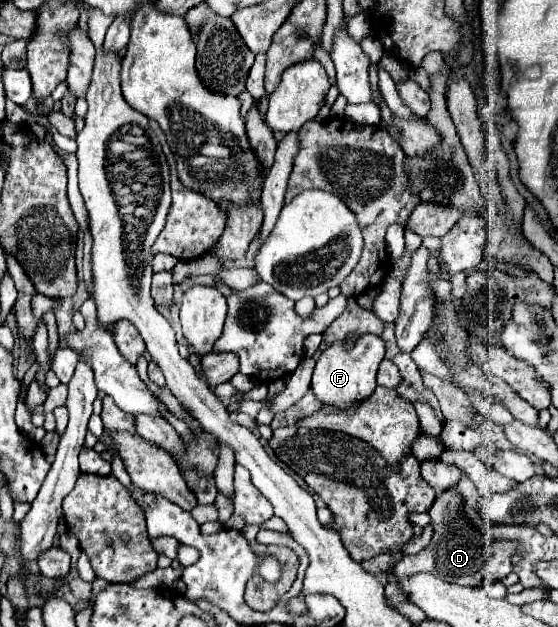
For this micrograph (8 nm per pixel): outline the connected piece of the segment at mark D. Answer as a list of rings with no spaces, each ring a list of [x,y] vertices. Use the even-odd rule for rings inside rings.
[[[456,487],[444,489],[440,495],[436,495],[436,499],[428,511],[430,519],[432,519],[430,527],[434,529],[434,535],[432,535],[426,549],[422,549],[416,555],[404,555],[398,560],[395,560],[393,555],[389,553],[378,555],[363,561],[362,566],[368,573],[374,575],[384,587],[387,582],[380,573],[390,567],[396,569],[396,573],[400,573],[400,577],[408,575],[408,573],[426,571],[426,573],[432,573],[432,575],[436,575],[448,583],[456,583],[456,585],[472,585],[472,587],[484,585],[484,587],[488,587],[494,581],[502,581],[512,571],[510,557],[522,549],[520,541],[518,539],[498,539],[498,557],[496,557],[492,537],[484,535],[484,531],[480,531],[480,527],[470,525],[470,519],[466,519],[464,507],[466,507],[464,497]]]

